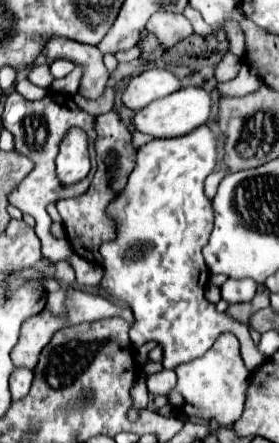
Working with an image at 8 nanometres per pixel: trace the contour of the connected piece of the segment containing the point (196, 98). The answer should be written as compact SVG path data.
M183 87L163 99L155 99L155 103L149 103L147 107L139 109L131 123L135 127L135 131L141 131L145 135L151 135L151 137L181 137L181 135L187 135L189 131L197 129L199 125L205 125L207 119L209 119L209 111L211 111L211 99L209 99L209 93L199 89L199 87Z

